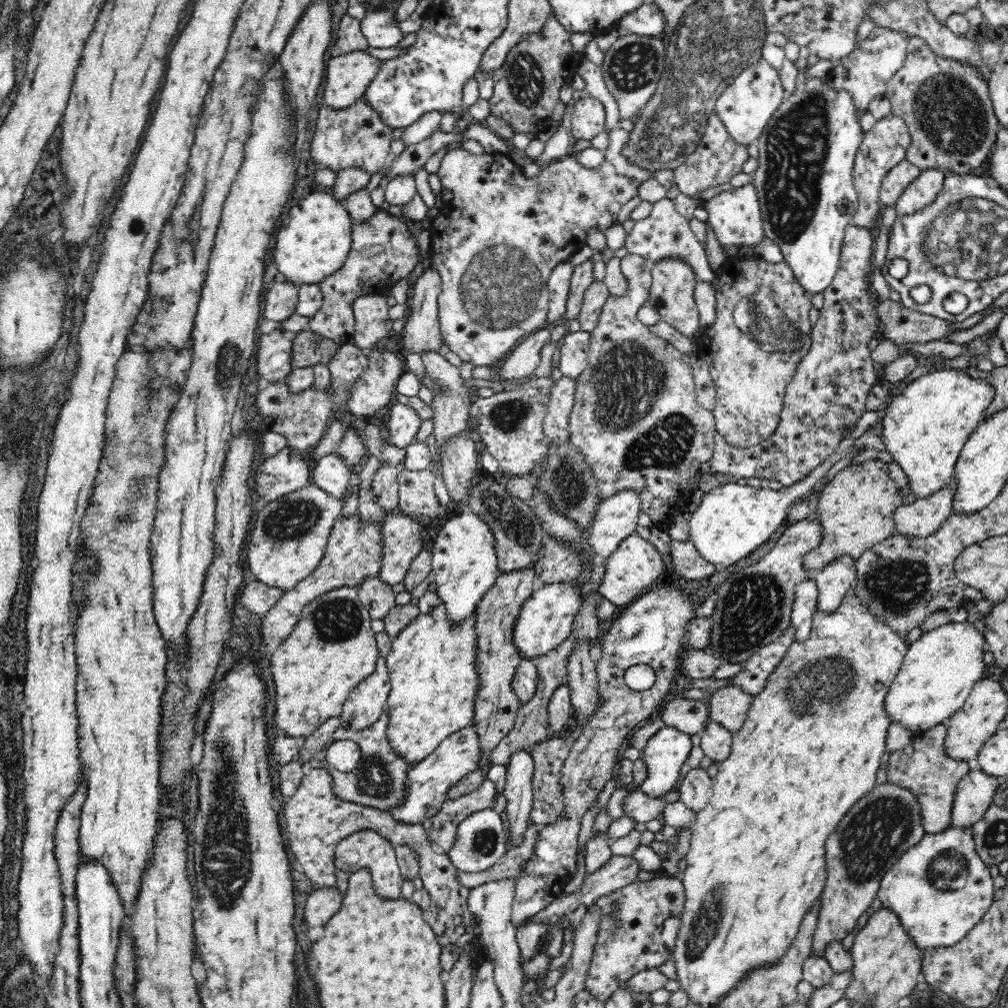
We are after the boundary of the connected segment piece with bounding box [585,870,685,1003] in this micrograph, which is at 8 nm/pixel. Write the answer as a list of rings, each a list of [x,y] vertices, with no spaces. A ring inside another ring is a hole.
[[[660,870],[654,872],[652,880],[638,879],[595,900],[600,922],[585,978],[585,989],[600,1002],[605,1003],[616,992],[616,988],[634,974],[657,968],[671,958],[670,950],[662,938],[662,928],[670,914],[681,917],[685,890],[680,880],[666,877]],[[670,894],[675,897],[668,898]],[[614,902],[617,904],[617,919],[612,917]]]

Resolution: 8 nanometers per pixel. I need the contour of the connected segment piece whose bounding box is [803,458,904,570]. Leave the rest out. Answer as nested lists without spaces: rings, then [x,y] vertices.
[[[869,458],[861,465],[844,467],[820,492],[817,519],[822,525],[822,540],[813,551],[805,554],[804,568],[822,569],[846,555],[854,560],[860,558],[864,551],[896,534],[893,514],[903,504],[894,480],[888,477],[888,463]]]

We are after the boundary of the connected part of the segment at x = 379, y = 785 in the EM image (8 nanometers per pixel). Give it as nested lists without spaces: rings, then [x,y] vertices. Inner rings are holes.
[[[385,710],[379,720],[370,727],[362,728],[362,730],[340,727],[332,735],[332,742],[334,740],[352,740],[362,751],[360,762],[352,772],[340,772],[331,768],[326,759],[330,744],[314,754],[314,757],[308,762],[308,769],[325,768],[328,770],[333,778],[333,793],[338,798],[387,812],[390,807],[395,807],[403,801],[406,794],[404,784],[407,772],[416,764],[416,762],[406,762],[392,753],[385,733],[388,724],[390,724],[390,713]]]

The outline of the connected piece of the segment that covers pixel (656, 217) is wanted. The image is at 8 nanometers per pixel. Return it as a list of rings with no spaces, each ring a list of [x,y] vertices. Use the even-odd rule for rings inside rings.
[[[664,197],[653,203],[651,216],[635,222],[626,236],[628,253],[642,256],[650,265],[662,259],[682,259],[694,271],[696,281],[715,282],[715,272],[707,262],[702,244],[690,230],[689,221],[675,208],[674,201]]]

